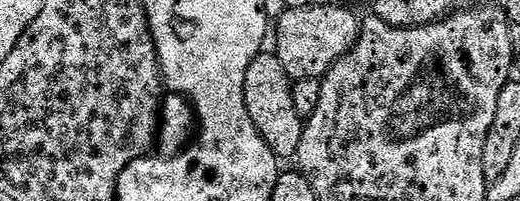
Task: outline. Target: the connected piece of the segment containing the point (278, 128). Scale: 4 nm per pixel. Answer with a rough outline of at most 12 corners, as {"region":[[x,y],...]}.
{"region":[[271,51],[245,71],[245,107],[280,159],[305,122],[292,78]]}

